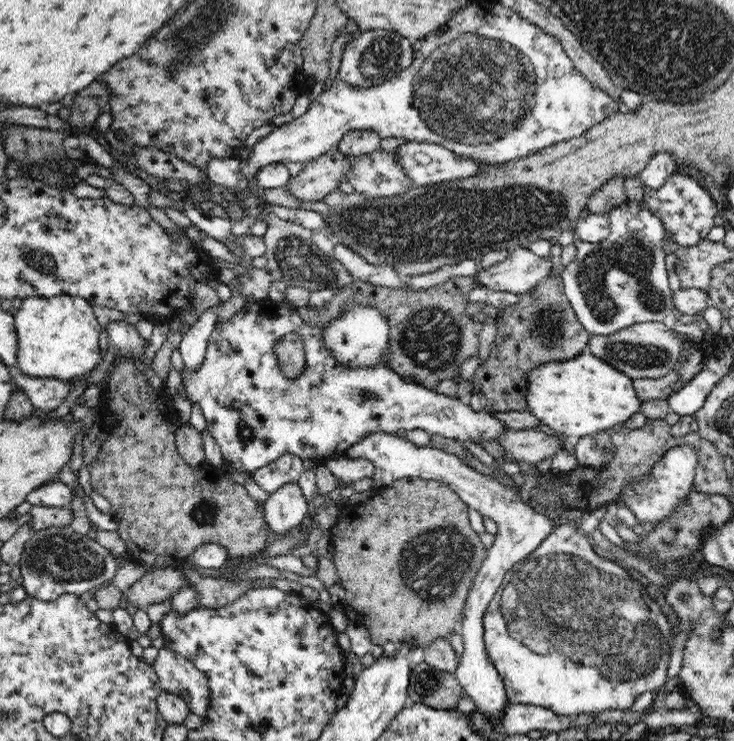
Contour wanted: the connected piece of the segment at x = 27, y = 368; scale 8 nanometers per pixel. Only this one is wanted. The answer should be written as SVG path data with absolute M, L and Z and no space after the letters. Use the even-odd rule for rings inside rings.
M59 295L51 298L28 298L22 301L14 317L18 337L18 366L22 373L38 378L55 378L70 381L88 375L102 360L99 336L103 330L94 315L94 307L84 298Z

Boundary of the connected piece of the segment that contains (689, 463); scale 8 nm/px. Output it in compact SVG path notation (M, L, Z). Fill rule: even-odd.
M684 443L668 449L662 458L658 459L647 473L630 479L621 486L618 496L619 506L630 510L636 523L648 522L653 526L662 524L670 518L694 490L695 472L698 464L698 447Z

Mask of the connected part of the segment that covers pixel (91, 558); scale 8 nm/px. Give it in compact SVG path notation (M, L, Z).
M52 526L34 531L24 545L19 567L21 584L27 596L40 602L50 602L63 594L90 596L98 588L113 580L121 562L112 556L96 539L74 532L69 526Z

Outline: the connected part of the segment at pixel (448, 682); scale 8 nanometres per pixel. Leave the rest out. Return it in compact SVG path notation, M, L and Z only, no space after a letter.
M421 663L410 671L408 697L416 704L426 705L437 710L454 710L464 689L455 674L444 673Z

